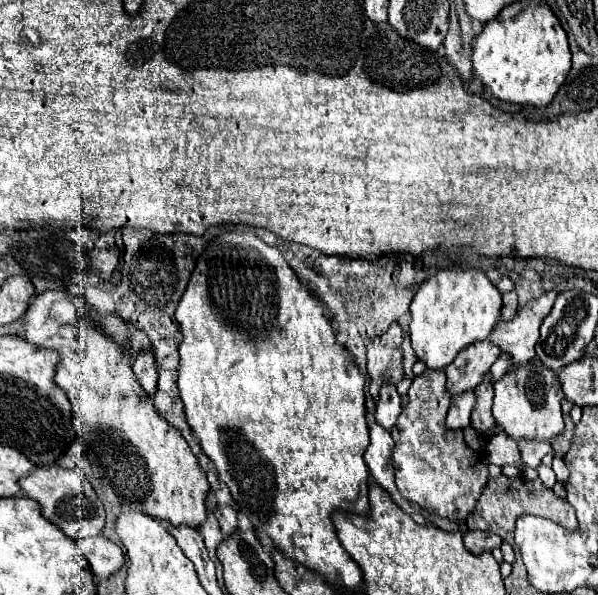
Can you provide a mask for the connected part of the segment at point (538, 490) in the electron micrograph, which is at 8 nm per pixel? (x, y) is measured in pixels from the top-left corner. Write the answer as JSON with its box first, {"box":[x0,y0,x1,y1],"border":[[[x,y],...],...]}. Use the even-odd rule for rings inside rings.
{"box":[466,476,578,546],"border":[[[500,476],[496,480],[490,480],[474,508],[474,512],[466,518],[466,524],[470,530],[486,530],[486,532],[494,532],[498,534],[504,542],[512,544],[514,546],[514,524],[516,524],[516,518],[522,516],[522,514],[536,514],[536,516],[542,516],[542,518],[550,518],[570,530],[574,530],[578,524],[576,524],[576,514],[574,514],[574,508],[558,498],[550,488],[546,488],[540,480],[526,480],[524,476],[516,476],[516,478],[506,478],[506,476]]]}

